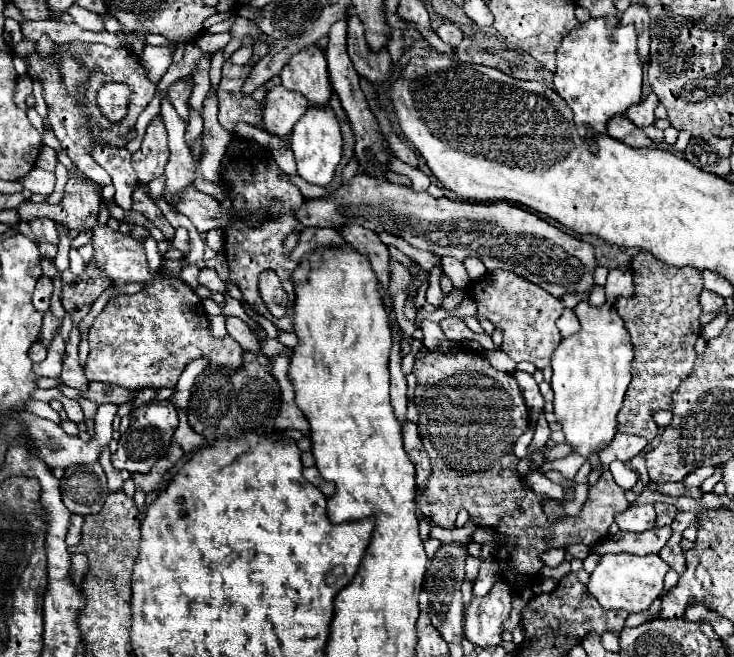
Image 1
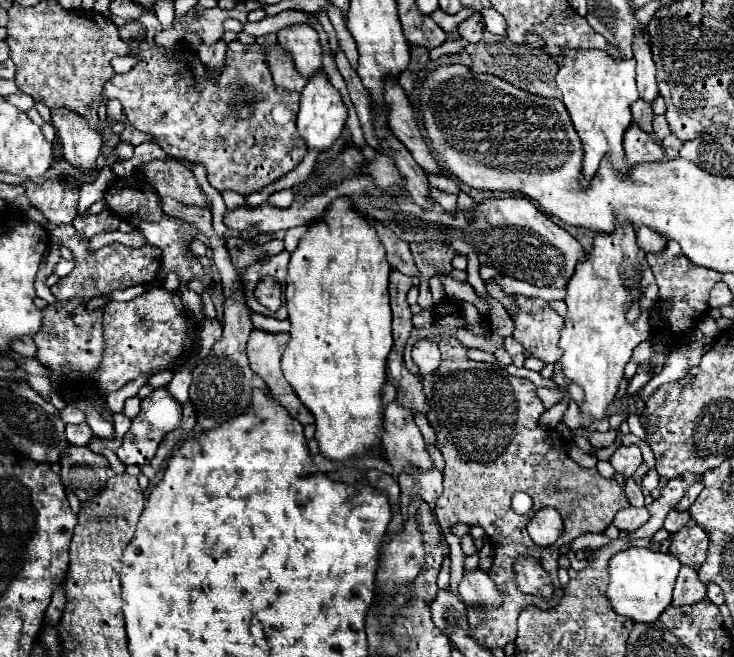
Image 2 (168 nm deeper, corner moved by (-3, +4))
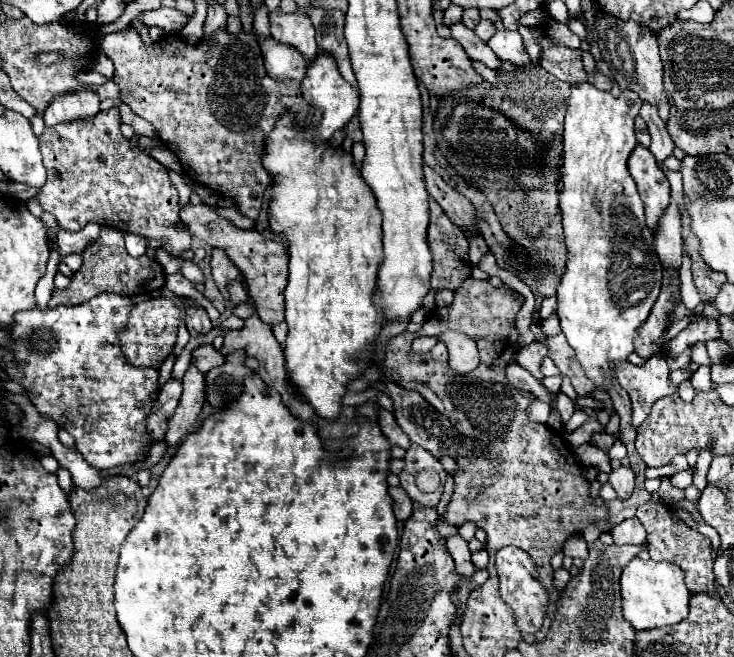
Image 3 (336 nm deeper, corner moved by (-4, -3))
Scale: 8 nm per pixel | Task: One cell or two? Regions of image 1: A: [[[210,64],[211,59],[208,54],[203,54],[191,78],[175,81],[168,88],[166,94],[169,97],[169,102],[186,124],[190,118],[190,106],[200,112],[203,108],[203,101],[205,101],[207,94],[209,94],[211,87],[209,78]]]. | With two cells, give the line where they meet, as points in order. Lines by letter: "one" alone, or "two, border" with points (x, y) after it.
A: two, border (191, 78), (193, 85), (190, 96), (187, 99), (189, 106)

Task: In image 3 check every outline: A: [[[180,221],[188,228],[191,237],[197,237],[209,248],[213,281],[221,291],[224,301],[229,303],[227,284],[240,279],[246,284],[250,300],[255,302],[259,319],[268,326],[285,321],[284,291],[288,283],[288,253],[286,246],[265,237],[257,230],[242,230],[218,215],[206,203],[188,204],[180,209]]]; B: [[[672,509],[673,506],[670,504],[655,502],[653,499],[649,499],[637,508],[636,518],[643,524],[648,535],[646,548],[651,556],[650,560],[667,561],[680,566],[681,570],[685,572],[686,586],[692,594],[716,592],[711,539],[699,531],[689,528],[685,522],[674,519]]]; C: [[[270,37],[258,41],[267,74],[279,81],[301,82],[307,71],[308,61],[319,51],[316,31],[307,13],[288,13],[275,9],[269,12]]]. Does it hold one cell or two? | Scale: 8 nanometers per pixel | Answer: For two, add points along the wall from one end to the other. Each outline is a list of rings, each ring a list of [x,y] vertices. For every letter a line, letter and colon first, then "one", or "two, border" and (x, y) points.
A: two, border (209, 248), (212, 246), (220, 247), (244, 280)
B: one
C: two, border (270, 37), (282, 43), (292, 45), (307, 61)

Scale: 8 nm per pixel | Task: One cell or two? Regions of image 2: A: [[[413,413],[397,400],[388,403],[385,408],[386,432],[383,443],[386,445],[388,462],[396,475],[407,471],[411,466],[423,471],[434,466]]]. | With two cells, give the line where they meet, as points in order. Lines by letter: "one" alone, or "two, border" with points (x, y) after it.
A: one

